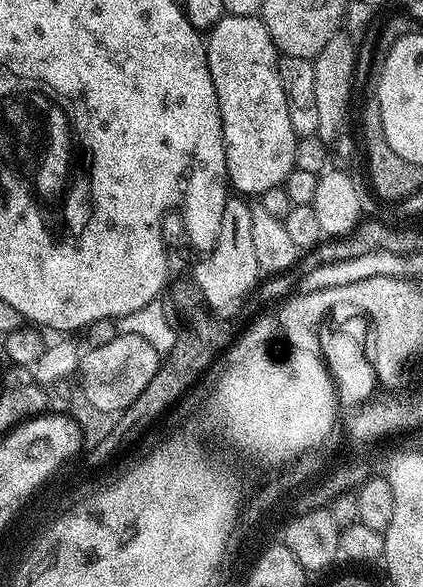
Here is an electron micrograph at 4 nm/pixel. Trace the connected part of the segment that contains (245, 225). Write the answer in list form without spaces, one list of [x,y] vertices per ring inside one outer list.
[[[238,195],[227,196],[224,216],[220,219],[220,235],[216,239],[216,247],[201,258],[203,267],[200,270],[200,279],[206,296],[210,297],[214,305],[225,306],[229,311],[236,310],[237,305],[253,289],[255,292],[260,281],[256,251],[252,244],[250,205],[241,200],[245,201]]]

